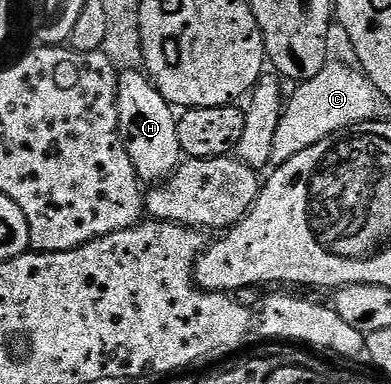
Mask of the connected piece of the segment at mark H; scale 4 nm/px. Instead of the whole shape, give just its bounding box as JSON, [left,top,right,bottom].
[118,70,182,184]

